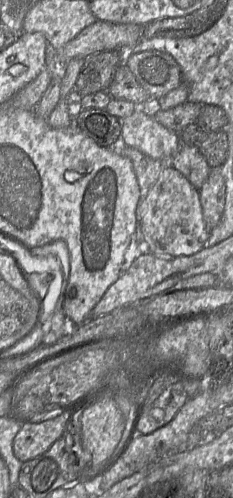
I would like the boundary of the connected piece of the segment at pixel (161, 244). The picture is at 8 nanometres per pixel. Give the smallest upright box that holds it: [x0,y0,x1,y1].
[138,164,209,257]

